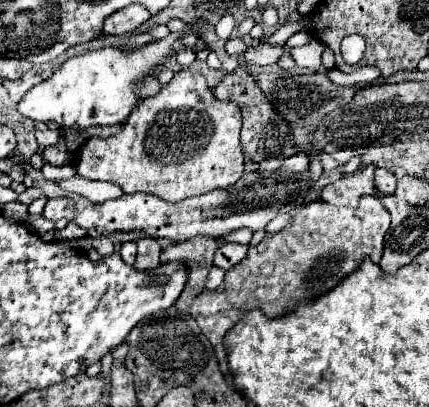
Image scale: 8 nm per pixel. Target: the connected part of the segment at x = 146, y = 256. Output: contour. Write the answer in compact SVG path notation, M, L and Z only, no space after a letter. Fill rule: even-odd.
M143 238L143 240L137 242L137 246L139 246L139 252L137 252L137 260L133 264L135 270L139 270L139 272L151 272L151 270L161 266L161 262L159 262L161 248L159 248L157 240Z

